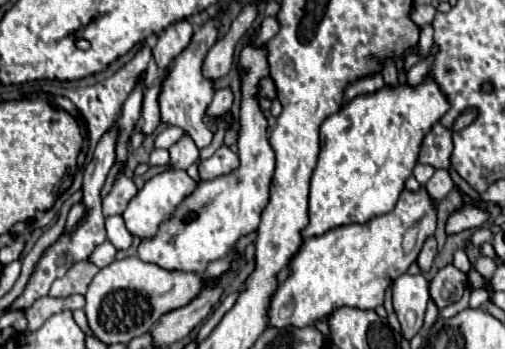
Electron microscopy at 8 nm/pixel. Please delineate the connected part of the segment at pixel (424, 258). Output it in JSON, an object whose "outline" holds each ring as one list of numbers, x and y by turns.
{"outline":[[430,236,426,242,424,242,424,246,422,246,422,250,420,250,420,254,418,254,418,260,416,260,416,264,418,264,418,268,420,268,420,272,422,274,426,274,430,268,432,268,432,262,434,262,434,258,436,258,436,240,434,240,434,236]]}

